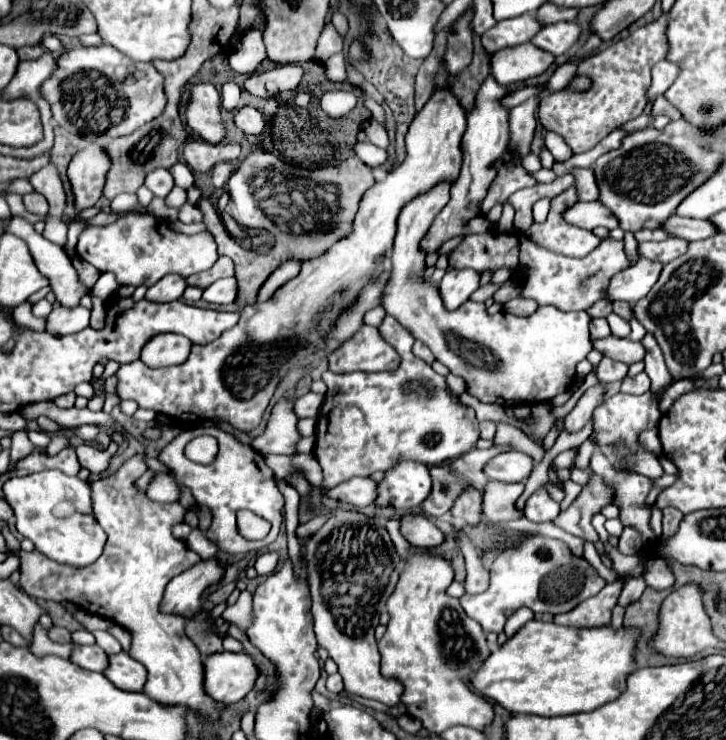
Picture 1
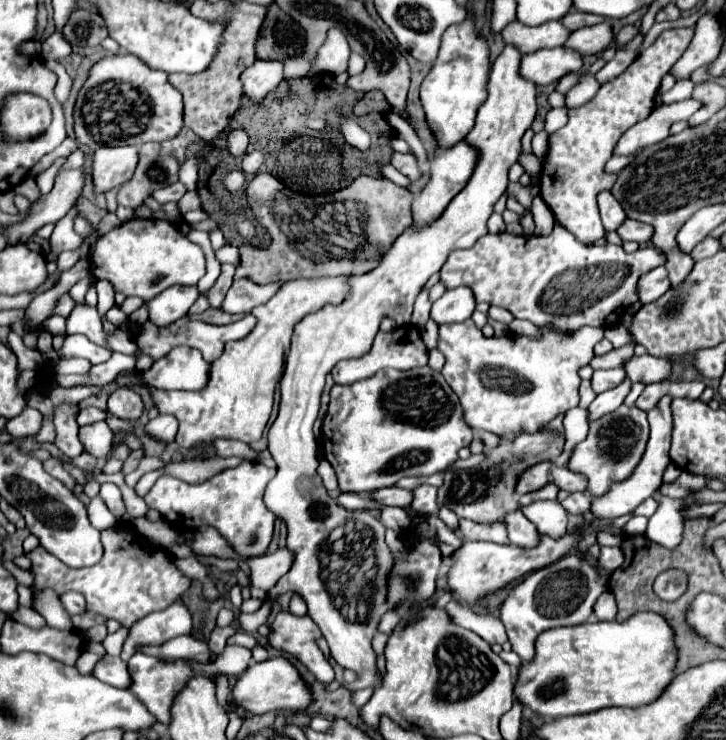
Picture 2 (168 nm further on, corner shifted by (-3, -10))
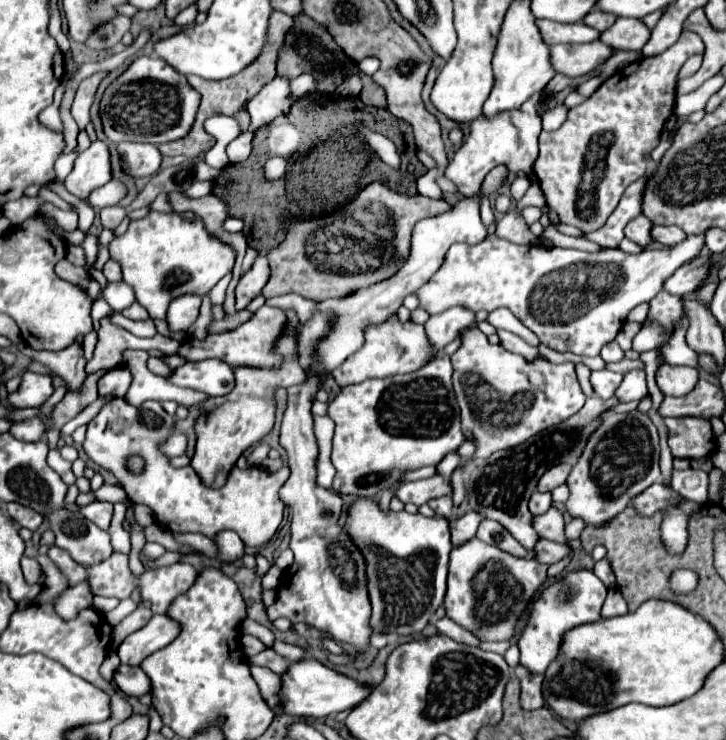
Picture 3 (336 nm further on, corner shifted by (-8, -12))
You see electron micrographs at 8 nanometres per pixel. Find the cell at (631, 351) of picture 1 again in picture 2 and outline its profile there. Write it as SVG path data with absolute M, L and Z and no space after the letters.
M643 354L643 356L633 356L629 362L625 362L625 372L631 378L631 382L655 384L669 380L673 374L673 366L665 358Z

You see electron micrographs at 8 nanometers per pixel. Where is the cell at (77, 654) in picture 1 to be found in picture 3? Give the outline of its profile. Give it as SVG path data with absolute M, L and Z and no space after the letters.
M128 664L118 666L118 670L114 672L114 682L128 696L136 696L138 698L138 696L150 692L150 680L142 672L140 666L136 666L136 668L128 666Z

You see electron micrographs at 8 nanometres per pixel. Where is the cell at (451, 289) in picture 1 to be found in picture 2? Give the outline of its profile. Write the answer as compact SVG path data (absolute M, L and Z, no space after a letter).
M453 288L447 290L437 302L431 306L431 320L435 320L437 326L443 324L453 324L453 322L463 322L471 318L475 310L475 298L469 288Z

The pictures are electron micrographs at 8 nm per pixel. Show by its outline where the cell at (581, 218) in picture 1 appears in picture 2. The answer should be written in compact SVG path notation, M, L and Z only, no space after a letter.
M627 220L617 232L623 240L635 240L639 244L643 244L643 242L649 244L653 238L653 226L637 222L637 220Z

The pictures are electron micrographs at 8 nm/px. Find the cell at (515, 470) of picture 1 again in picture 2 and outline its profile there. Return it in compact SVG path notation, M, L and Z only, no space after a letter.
M541 462L529 470L525 470L517 482L517 494L527 494L533 490L539 490L549 482L549 472L551 472L551 462Z

